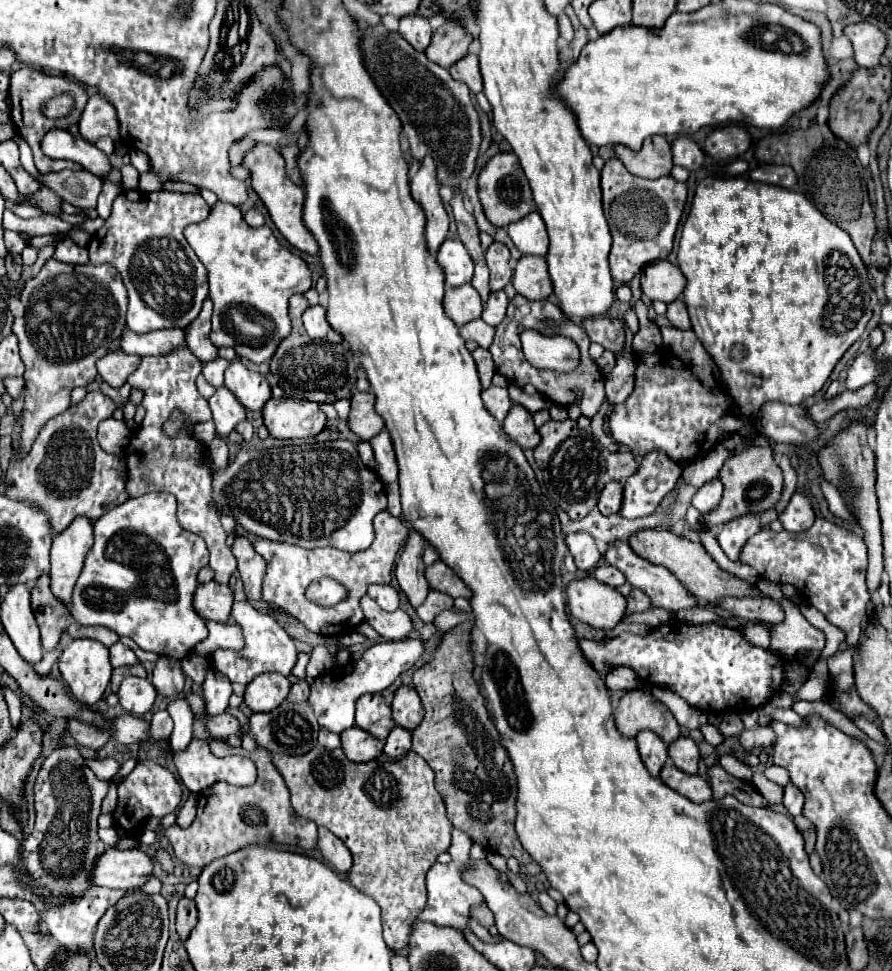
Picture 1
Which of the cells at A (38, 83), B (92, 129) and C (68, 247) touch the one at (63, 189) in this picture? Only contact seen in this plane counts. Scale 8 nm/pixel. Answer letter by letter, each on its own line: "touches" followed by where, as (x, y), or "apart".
A: touches (61, 171)
B: apart
C: apart

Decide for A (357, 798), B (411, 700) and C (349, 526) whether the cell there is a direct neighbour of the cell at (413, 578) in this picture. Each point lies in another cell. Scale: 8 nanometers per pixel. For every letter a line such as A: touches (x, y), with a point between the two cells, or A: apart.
A: apart
B: apart
C: apart

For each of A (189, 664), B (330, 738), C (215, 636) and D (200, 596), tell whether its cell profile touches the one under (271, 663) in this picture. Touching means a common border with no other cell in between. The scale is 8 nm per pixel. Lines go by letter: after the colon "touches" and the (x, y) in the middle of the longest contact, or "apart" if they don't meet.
A: touches (210, 661)
B: apart
C: touches (229, 648)
D: touches (230, 610)

